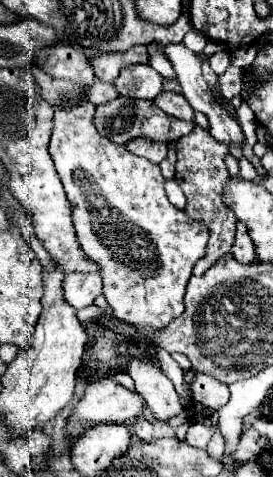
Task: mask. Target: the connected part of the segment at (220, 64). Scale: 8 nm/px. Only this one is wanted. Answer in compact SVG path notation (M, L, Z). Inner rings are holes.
M227 52L213 54L213 56L209 58L209 64L211 64L213 72L217 72L217 74L223 74L223 72L225 72L225 68L229 66L229 56L227 56Z

